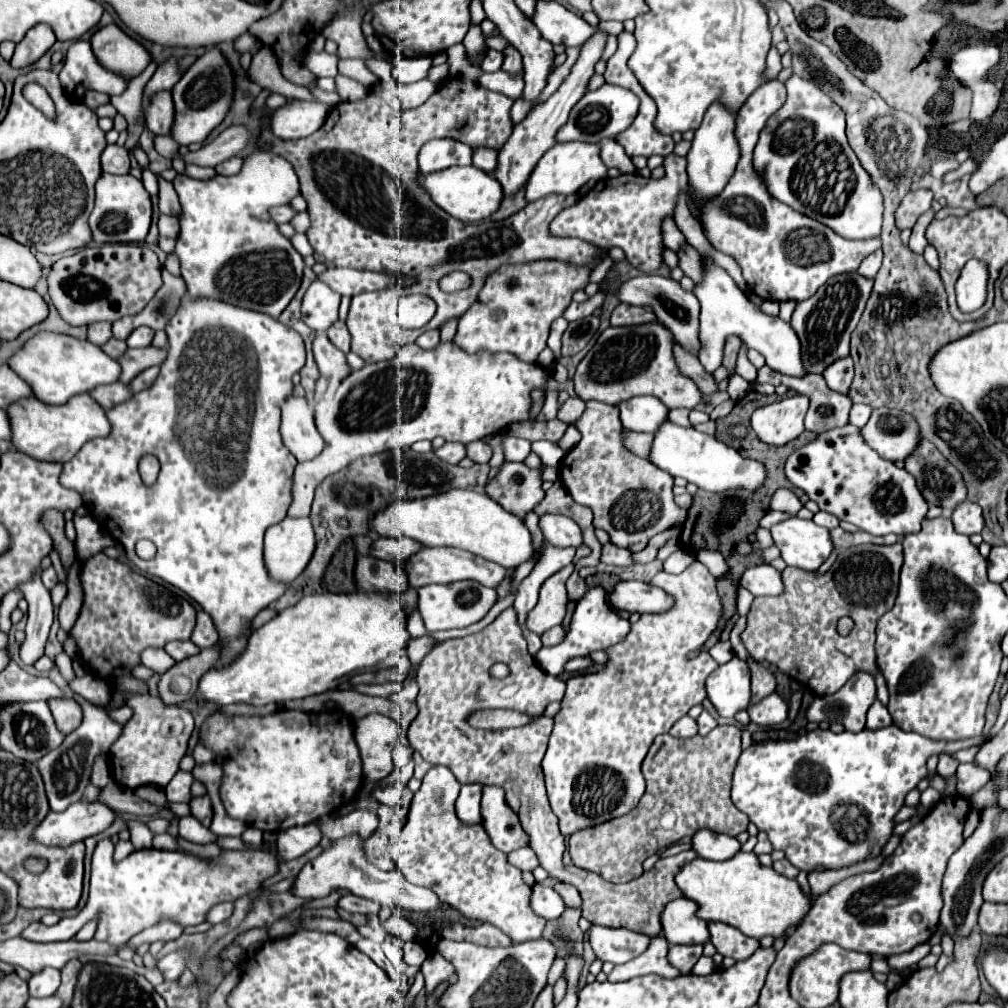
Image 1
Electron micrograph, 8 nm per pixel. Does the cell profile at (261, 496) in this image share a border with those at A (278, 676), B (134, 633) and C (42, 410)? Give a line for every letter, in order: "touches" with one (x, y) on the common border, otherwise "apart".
A: touches (238, 653)
B: touches (140, 571)
C: touches (93, 439)

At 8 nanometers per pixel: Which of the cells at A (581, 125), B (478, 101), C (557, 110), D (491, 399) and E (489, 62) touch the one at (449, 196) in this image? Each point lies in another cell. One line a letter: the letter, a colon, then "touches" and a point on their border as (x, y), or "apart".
A: apart
B: touches (435, 203)
C: touches (499, 183)
D: apart
E: apart

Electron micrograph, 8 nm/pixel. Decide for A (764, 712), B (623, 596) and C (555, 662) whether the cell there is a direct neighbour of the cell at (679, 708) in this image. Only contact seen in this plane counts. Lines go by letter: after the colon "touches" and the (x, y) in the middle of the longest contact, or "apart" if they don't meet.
A: apart
B: touches (668, 594)
C: touches (623, 640)

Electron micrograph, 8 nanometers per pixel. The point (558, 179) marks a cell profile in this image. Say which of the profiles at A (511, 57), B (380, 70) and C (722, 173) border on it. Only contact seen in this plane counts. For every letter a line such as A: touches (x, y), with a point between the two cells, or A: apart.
A: apart
B: apart
C: apart

